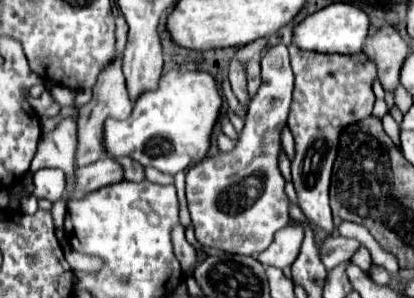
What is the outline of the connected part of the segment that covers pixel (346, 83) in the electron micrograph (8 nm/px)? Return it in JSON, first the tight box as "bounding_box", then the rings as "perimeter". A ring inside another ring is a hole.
{"bounding_box":[287,45,377,239],"perimeter":[[[289,45],[291,67],[295,73],[295,91],[287,125],[295,139],[295,157],[291,159],[291,175],[297,191],[297,203],[311,225],[325,231],[325,239],[333,237],[335,225],[329,207],[331,167],[337,155],[337,137],[345,125],[361,121],[373,111],[375,95],[371,83],[377,75],[375,63],[365,55],[323,55],[303,51]],[[355,61],[355,71],[353,71]]]}

